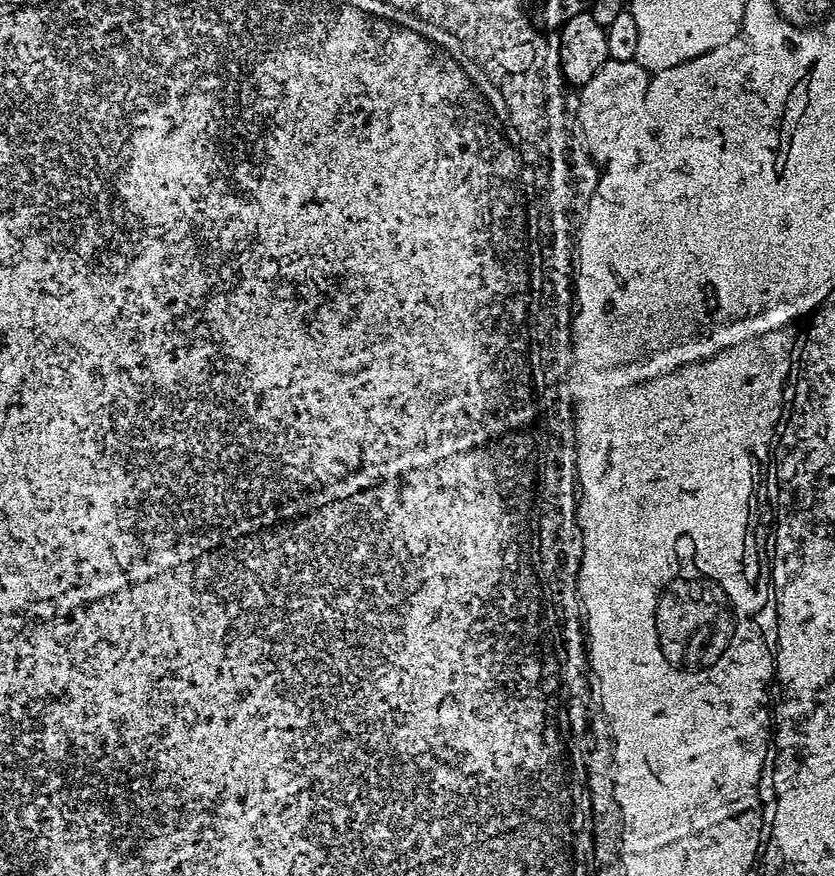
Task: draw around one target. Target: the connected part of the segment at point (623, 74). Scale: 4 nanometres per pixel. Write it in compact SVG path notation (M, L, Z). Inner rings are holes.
M608 60L579 89L580 101L575 101L576 123L584 142L584 147L597 162L607 162L610 154L614 154L614 145L618 143L618 134L627 126L629 120L640 111L646 98L650 74L640 63L634 60L618 62Z

